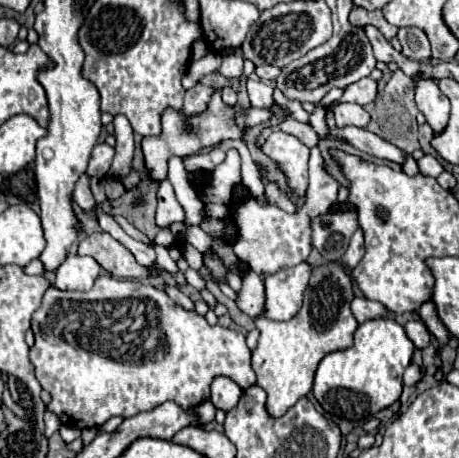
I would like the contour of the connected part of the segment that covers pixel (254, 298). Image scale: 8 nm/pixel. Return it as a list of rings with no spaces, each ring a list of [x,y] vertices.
[[[247,267],[241,281],[243,281],[243,287],[237,293],[235,303],[249,317],[257,317],[259,311],[263,311],[263,279]]]

